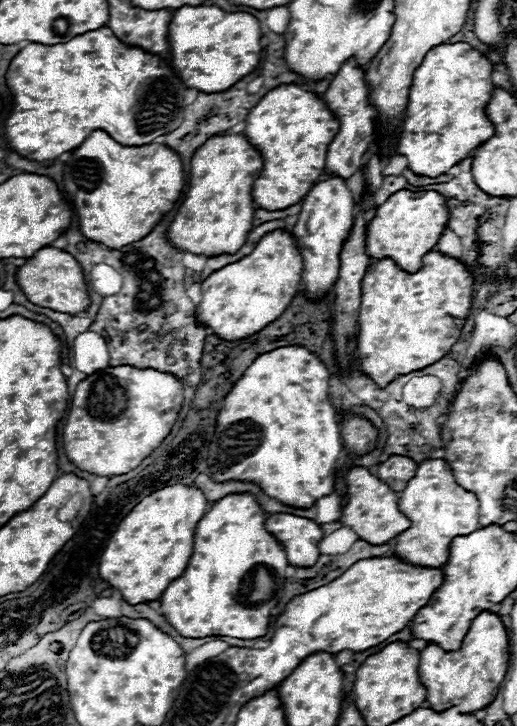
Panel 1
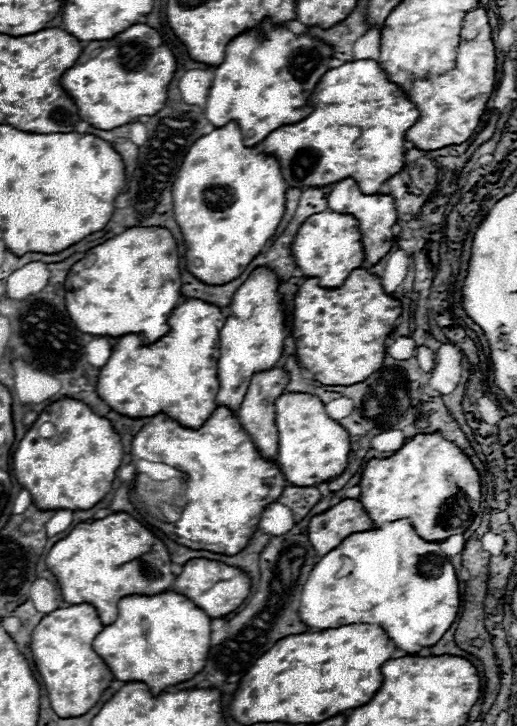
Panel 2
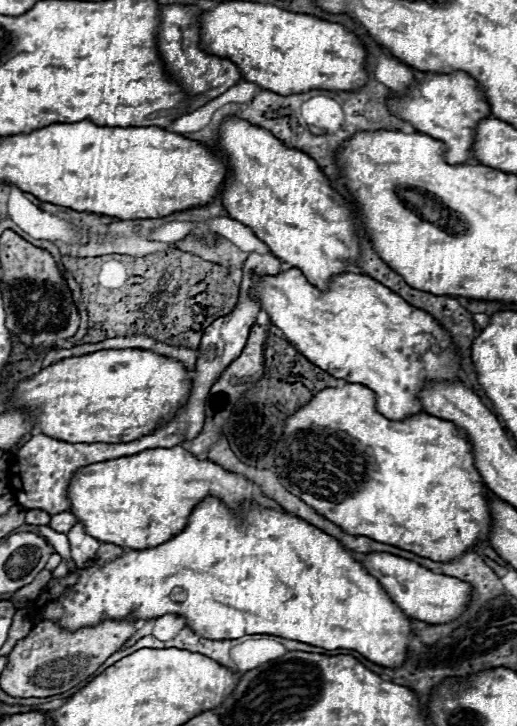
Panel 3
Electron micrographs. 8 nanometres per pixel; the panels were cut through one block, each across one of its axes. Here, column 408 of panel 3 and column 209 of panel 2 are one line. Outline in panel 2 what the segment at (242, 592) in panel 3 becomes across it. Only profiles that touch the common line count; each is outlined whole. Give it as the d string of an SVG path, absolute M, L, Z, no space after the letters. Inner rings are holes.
M162 592L156 596L126 596L118 602L118 618L104 626L94 638L92 648L120 682L144 682L154 696L164 688L186 682L200 668L208 656L212 618L196 608L188 598L176 592Z

